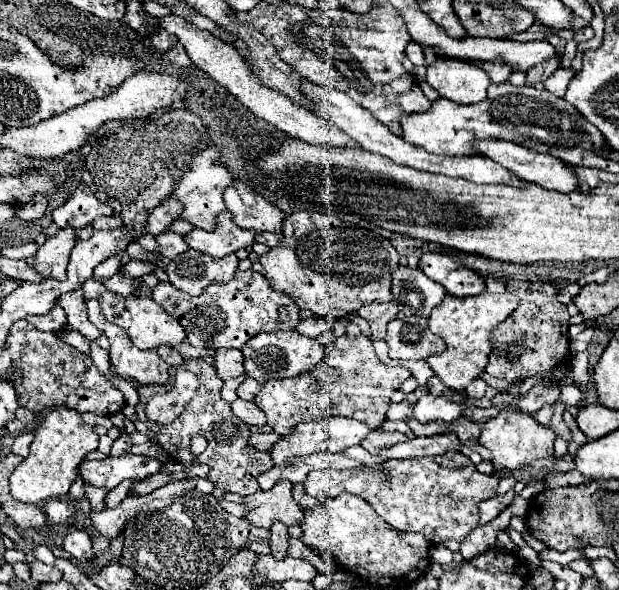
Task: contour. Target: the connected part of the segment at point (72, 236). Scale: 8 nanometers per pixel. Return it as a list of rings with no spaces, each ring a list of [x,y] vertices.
[[[72,227],[60,229],[58,235],[50,237],[36,255],[30,257],[28,265],[38,271],[44,279],[66,279],[66,265],[70,259],[72,245],[76,243],[76,233]]]

